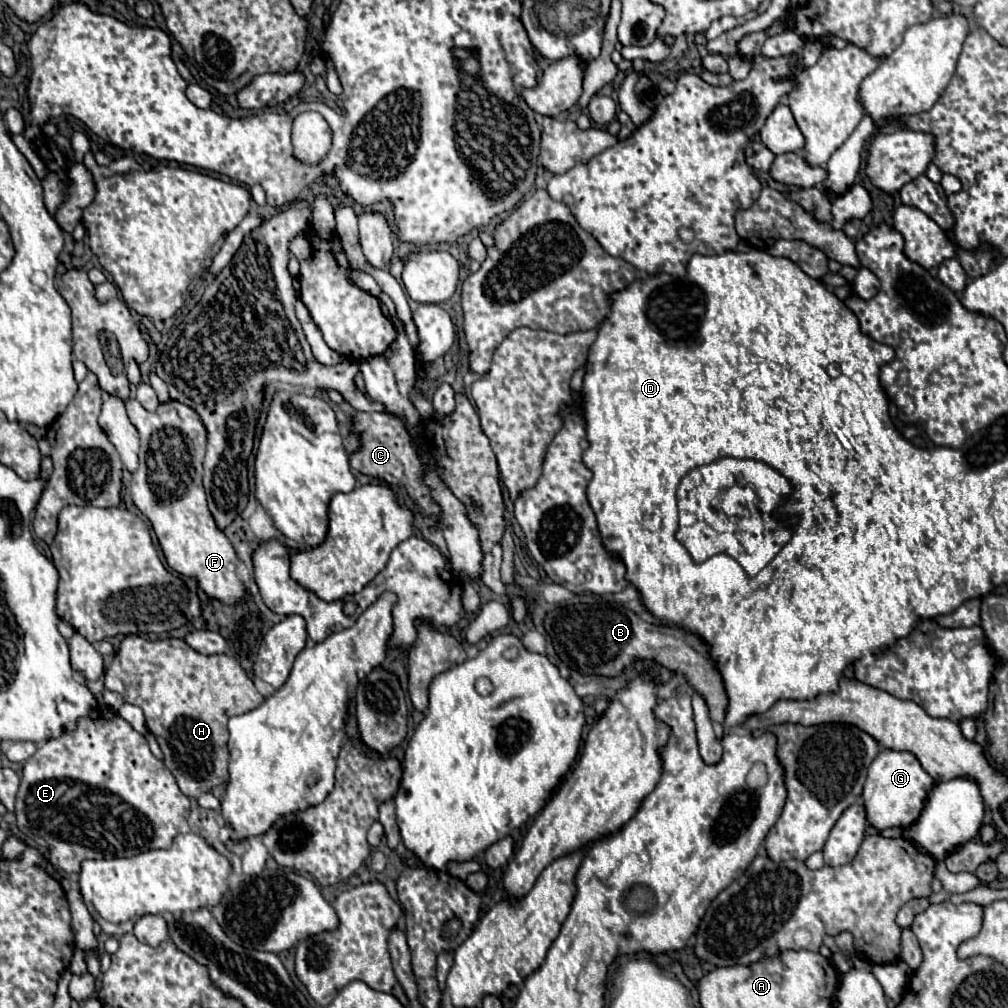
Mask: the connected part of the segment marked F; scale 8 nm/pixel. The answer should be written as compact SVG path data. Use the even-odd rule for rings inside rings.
M135 399L127 401L127 415L131 423L137 427L141 435L141 451L139 451L139 469L133 473L129 491L131 499L137 505L137 509L151 521L153 531L159 539L159 545L165 553L167 565L185 577L195 577L197 585L205 591L209 599L217 599L223 605L237 605L243 603L247 597L247 589L243 581L237 577L237 567L241 559L237 557L233 545L225 537L223 531L217 529L215 519L207 507L205 491L201 485L203 477L203 457L205 457L205 443L207 443L207 431L199 419L199 415L179 403L179 401L167 401L157 407L157 411L147 411L143 405Z

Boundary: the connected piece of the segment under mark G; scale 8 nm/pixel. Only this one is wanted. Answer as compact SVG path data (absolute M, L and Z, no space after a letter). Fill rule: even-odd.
M883 749L875 761L869 767L869 775L863 787L863 805L867 811L869 823L877 829L889 829L889 827L901 827L907 829L911 827L917 817L921 815L925 807L927 793L933 789L935 781L927 771L923 771L921 763L917 761L915 755L907 751L889 751Z

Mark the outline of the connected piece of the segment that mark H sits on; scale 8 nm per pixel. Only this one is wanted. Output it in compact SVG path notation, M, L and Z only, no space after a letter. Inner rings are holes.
M127 635L109 669L105 671L105 687L109 691L117 691L125 697L127 703L137 705L145 713L147 729L155 735L163 755L165 755L165 767L173 773L177 785L187 797L199 797L207 791L211 791L215 785L221 785L229 779L227 765L229 765L229 753L227 753L227 719L231 715L247 713L255 707L259 707L265 697L255 689L251 677L239 667L239 663L229 655L201 655L197 651L191 651L187 643L181 639L169 637L159 641L147 641L139 635Z

